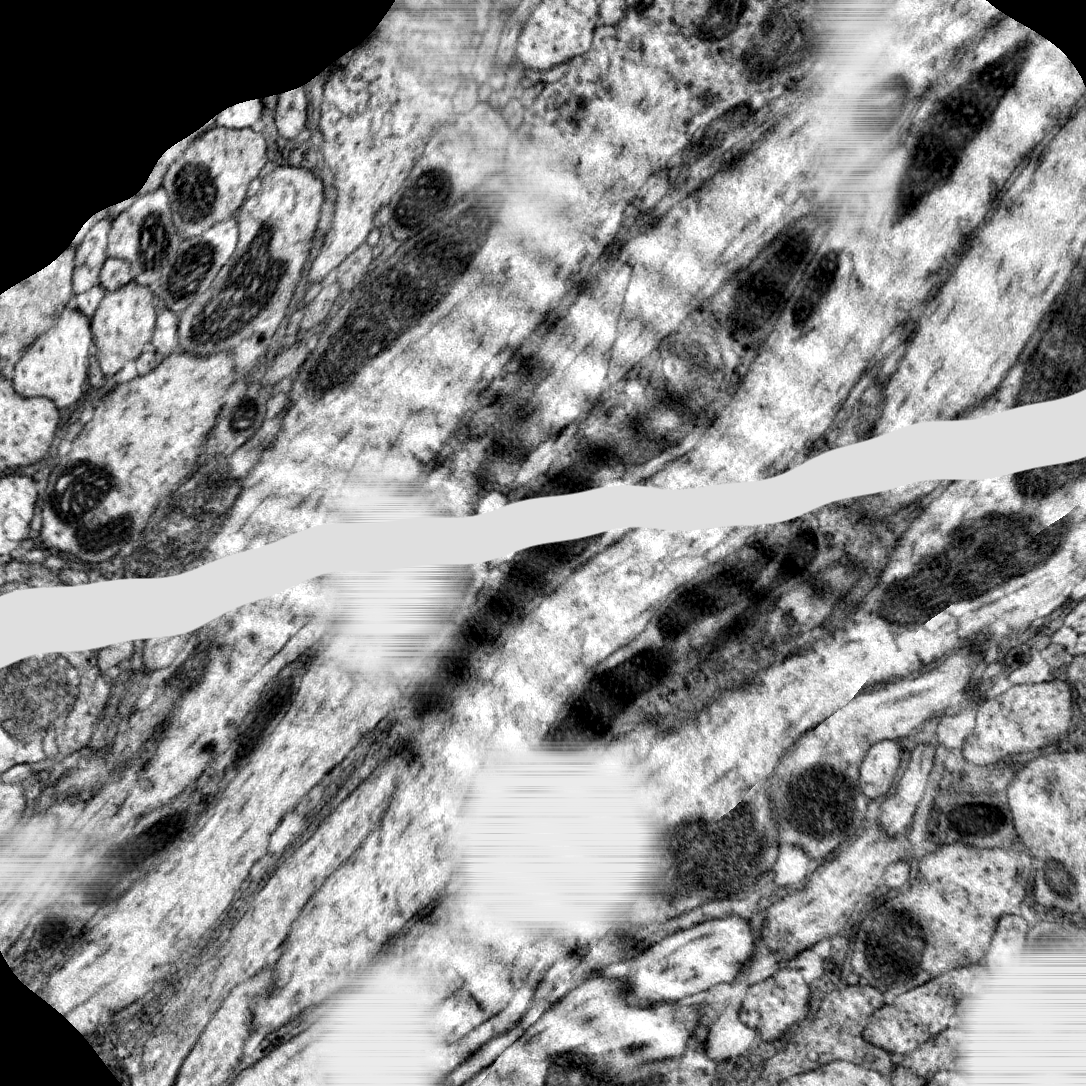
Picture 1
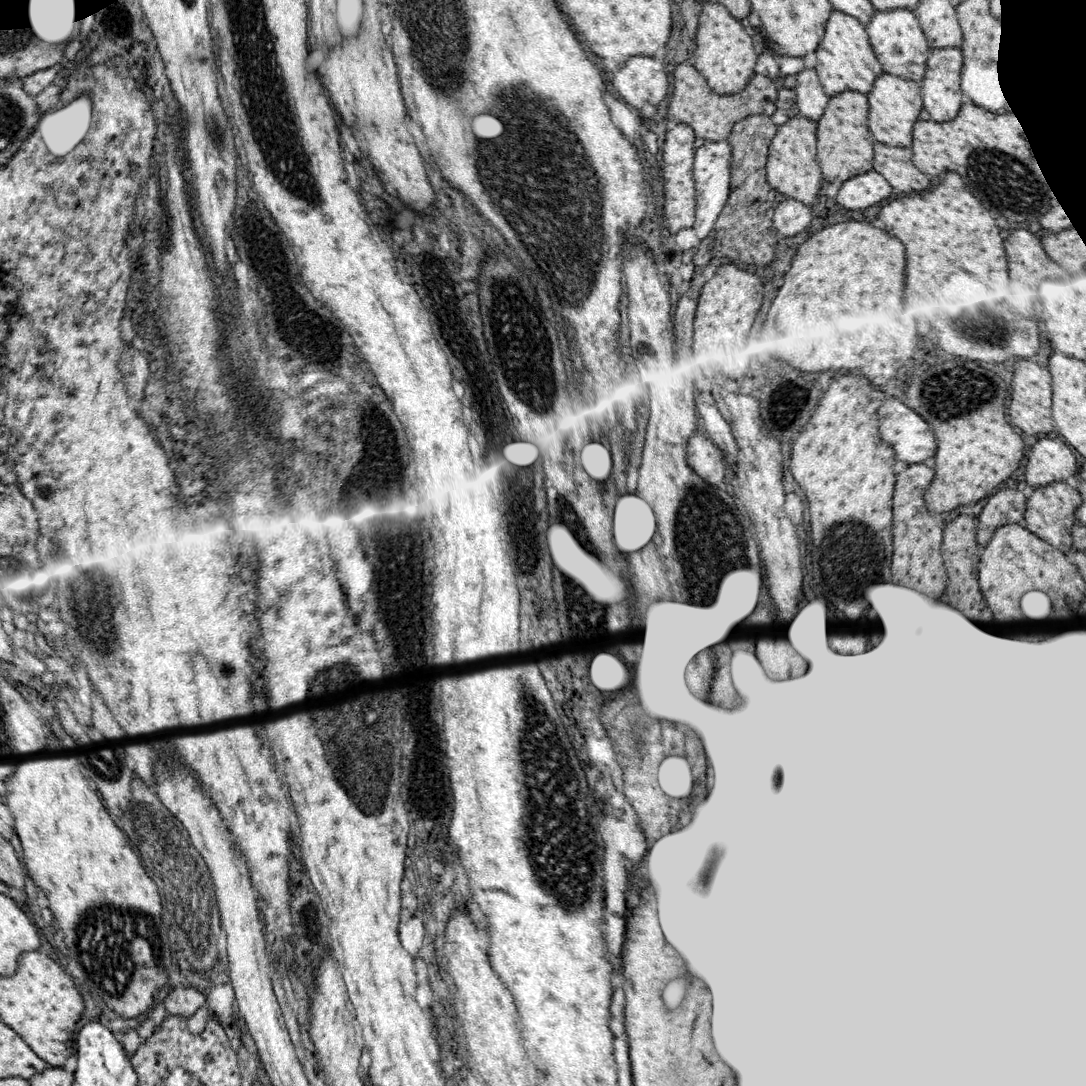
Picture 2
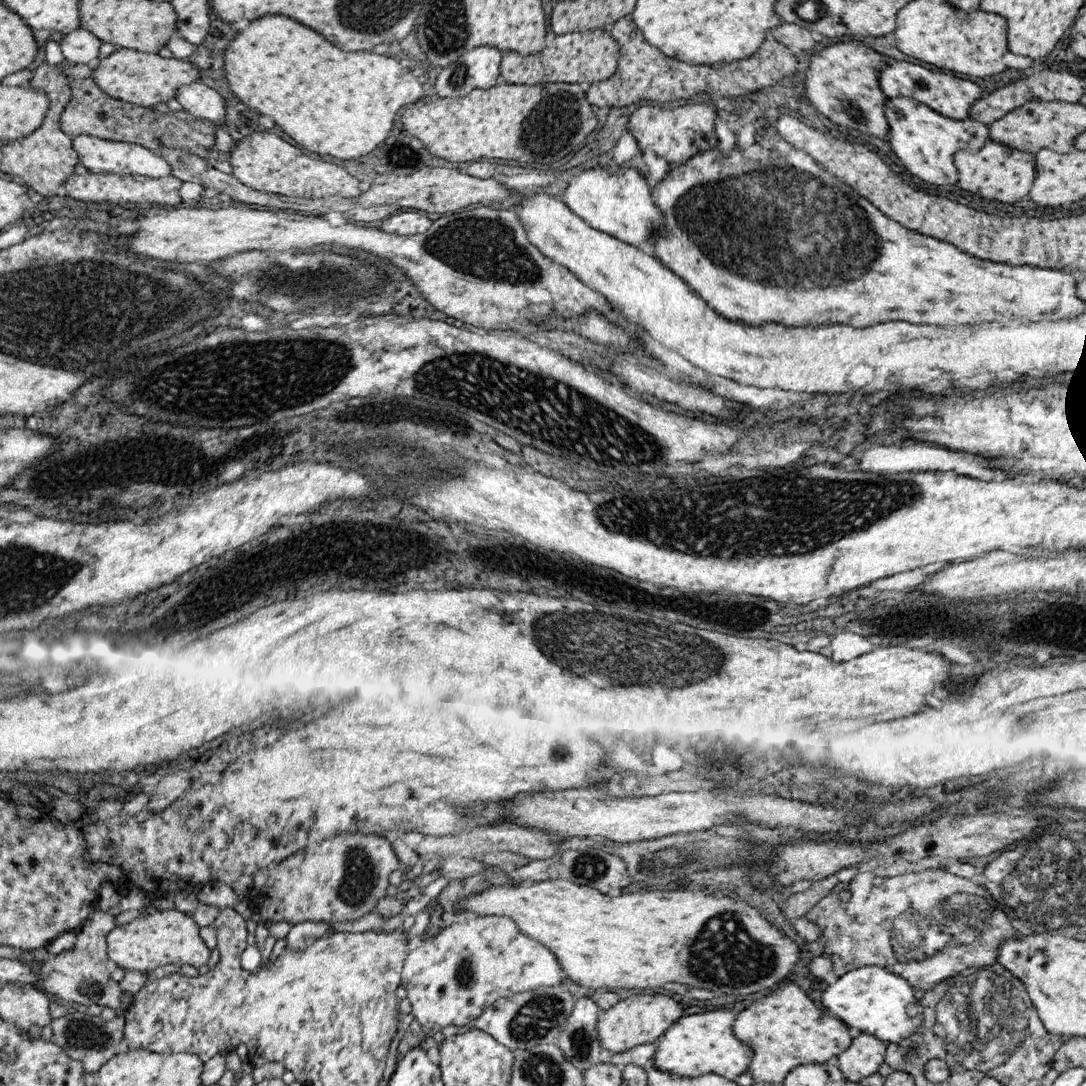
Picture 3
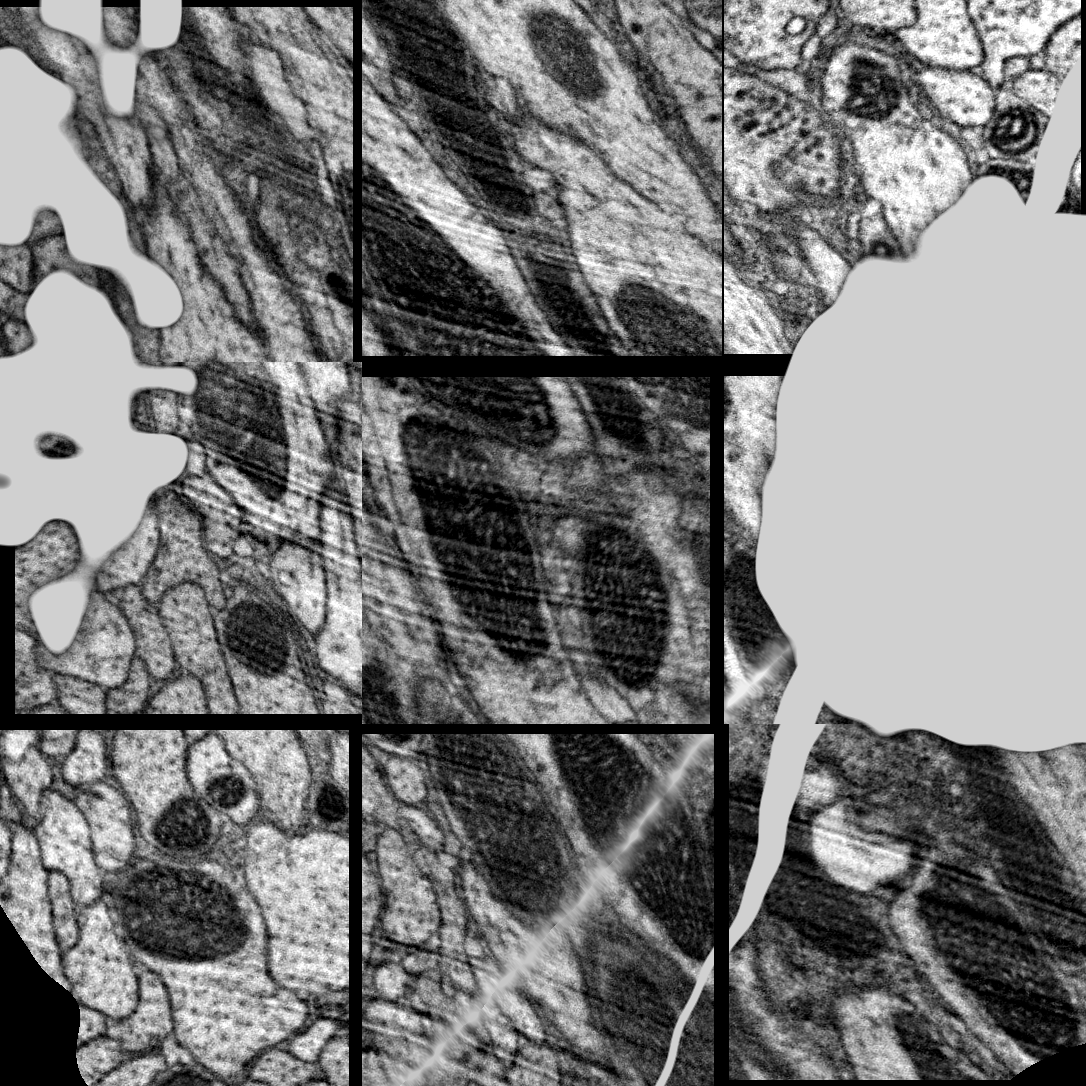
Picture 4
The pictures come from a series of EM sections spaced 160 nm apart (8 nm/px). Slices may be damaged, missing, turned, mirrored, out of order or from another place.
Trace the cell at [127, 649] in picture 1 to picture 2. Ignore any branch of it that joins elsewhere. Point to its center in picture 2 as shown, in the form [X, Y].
[186, 1000]

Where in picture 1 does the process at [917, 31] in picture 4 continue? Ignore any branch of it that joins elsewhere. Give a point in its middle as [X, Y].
[55, 361]

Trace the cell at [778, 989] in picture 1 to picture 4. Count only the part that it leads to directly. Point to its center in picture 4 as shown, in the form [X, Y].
[221, 516]

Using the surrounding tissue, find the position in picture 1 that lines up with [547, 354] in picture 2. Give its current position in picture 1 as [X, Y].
[846, 603]

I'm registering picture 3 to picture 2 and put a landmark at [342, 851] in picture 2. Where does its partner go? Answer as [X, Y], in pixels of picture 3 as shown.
[765, 698]

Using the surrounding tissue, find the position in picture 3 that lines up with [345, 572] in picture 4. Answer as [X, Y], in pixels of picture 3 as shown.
[579, 247]

